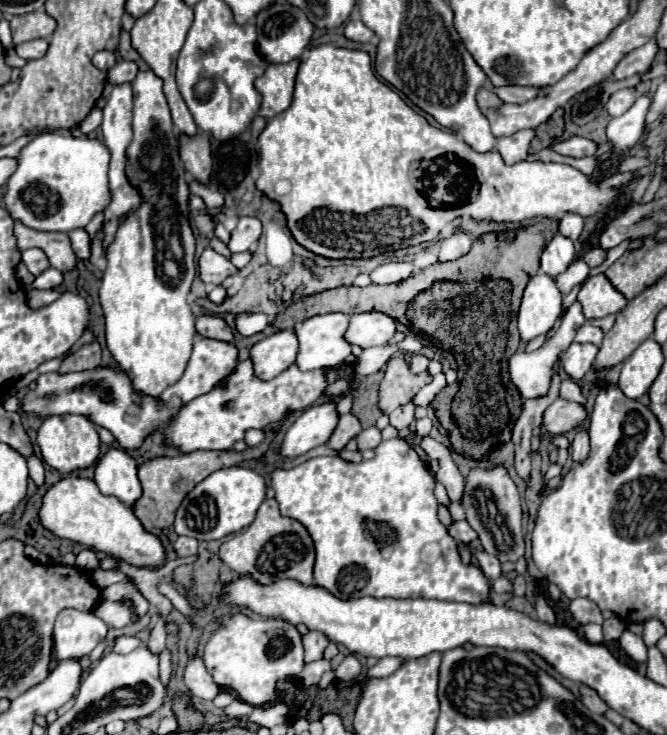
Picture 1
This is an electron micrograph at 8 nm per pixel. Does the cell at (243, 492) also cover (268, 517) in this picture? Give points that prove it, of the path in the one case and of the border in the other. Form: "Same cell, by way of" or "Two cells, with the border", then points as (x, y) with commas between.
Two cells, with the border (223, 540), (234, 535), (234, 533), (239, 533), (241, 530), (248, 528), (254, 522), (258, 509), (266, 499)

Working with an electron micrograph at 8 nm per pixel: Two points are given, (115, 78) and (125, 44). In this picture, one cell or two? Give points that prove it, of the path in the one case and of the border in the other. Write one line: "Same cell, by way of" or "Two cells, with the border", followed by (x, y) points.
Two cells, with the border (119, 58), (128, 61), (136, 61), (139, 63)

